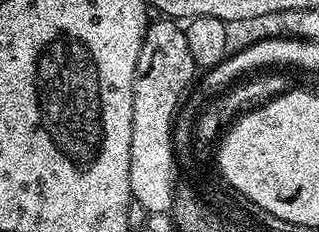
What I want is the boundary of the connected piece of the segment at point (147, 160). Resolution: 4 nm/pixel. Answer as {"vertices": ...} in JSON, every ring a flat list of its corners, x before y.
{"vertices":[[159,17,155,20,148,22,147,32,145,37,141,41,141,49,137,53,137,69,135,70,135,76,133,77,133,141,129,145,129,185,131,186,131,198,147,210,148,215,153,213,161,213,162,215,168,214,172,210,174,205,175,184,177,174,177,162,176,155,174,153,173,141,168,140,168,126,170,126,172,111,176,109,180,104,184,102,186,91,190,89,191,82,195,79,197,74,197,68,193,61,193,53,189,53,189,41,187,40,187,32,176,20,166,17]]}

